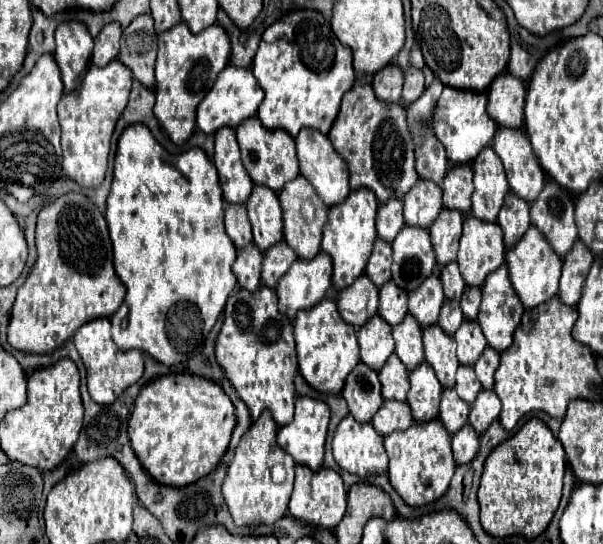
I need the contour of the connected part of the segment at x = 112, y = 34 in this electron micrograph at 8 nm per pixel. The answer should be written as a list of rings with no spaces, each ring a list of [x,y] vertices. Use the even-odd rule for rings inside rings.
[[[111,22],[99,32],[95,38],[95,50],[93,50],[93,64],[95,66],[107,66],[111,60],[119,54],[119,40],[121,40],[121,28],[119,24]]]

